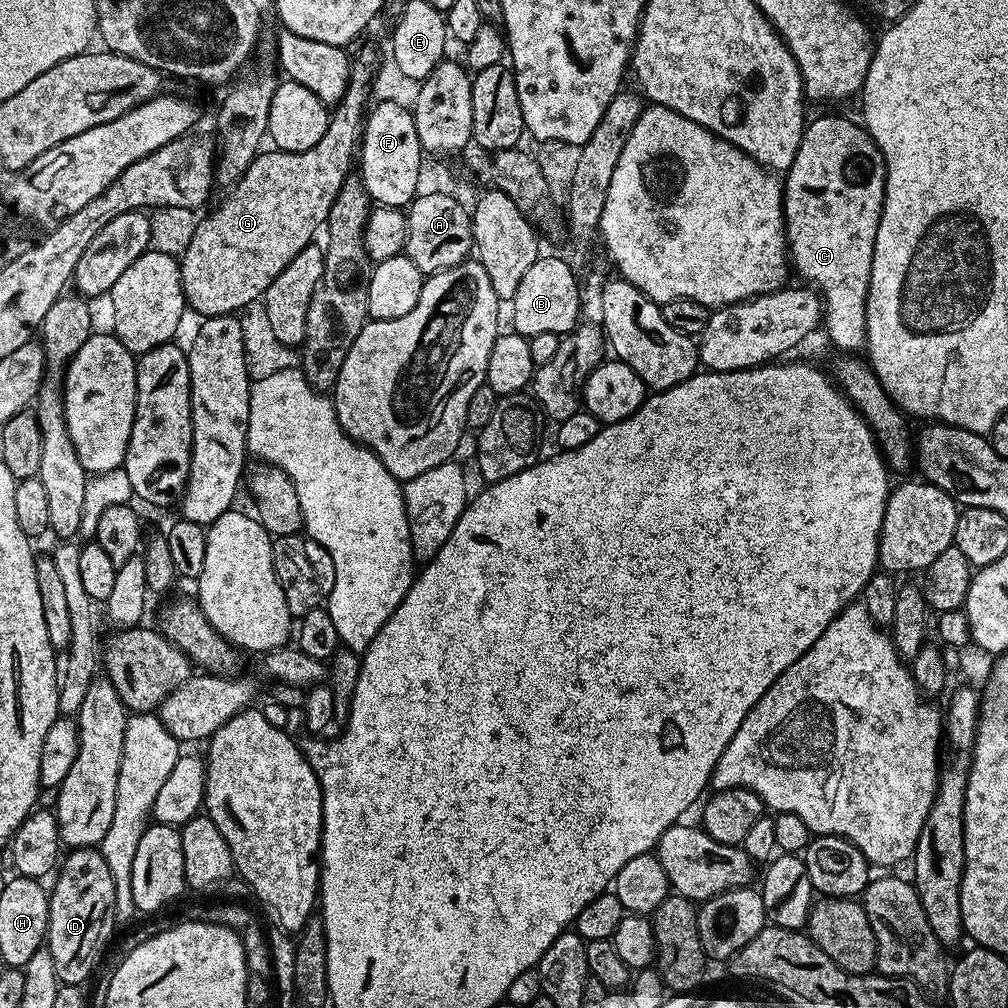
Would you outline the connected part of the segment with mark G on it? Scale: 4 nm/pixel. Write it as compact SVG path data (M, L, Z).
M372 48L362 49L351 61L346 94L331 109L326 134L310 150L261 151L239 182L231 185L232 193L203 217L194 231L190 246L179 257L180 277L185 303L200 317L233 315L248 304L257 303L290 260L313 243L312 235L325 227L330 206L334 206L338 190L342 190L353 171L372 83L380 68L380 56Z

